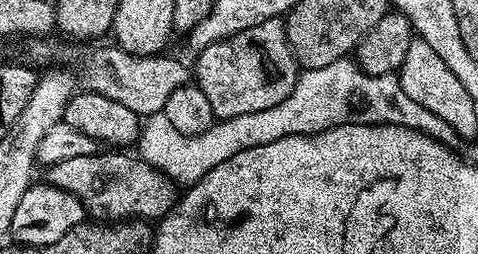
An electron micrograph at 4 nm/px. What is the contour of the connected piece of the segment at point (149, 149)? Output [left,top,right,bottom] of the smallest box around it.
[137,57,459,184]

